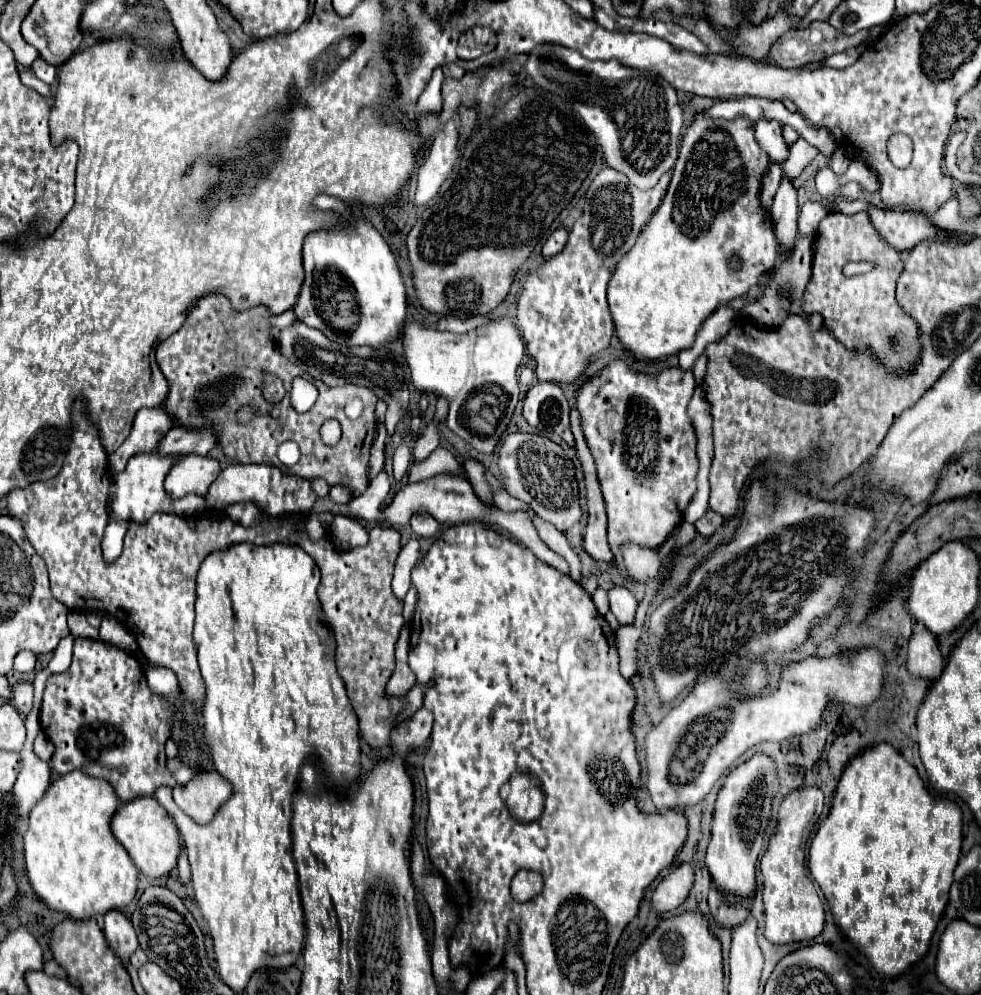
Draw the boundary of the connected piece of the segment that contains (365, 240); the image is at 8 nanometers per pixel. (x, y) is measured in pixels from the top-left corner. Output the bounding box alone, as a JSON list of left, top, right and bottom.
[296,196,406,348]

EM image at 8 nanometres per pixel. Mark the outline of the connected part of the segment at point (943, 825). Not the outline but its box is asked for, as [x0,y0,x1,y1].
[808,742,962,976]

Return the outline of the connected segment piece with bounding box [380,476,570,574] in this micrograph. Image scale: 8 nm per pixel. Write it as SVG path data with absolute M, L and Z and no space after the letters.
M436 476L436 478L428 478L428 480L422 480L422 482L414 482L414 484L406 484L402 486L396 496L380 510L382 512L382 518L386 522L386 526L390 528L406 528L410 526L410 520L414 514L418 512L428 512L430 516L434 516L440 524L450 524L450 526L456 526L456 524L464 524L464 522L480 522L480 524L492 524L492 526L498 526L502 530L508 530L518 542L522 542L528 550L534 552L534 556L538 556L542 562L546 562L548 566L554 566L556 570L560 570L562 574L570 574L570 566L568 562L556 554L554 550L550 550L538 536L532 520L524 514L524 512L514 512L514 514L506 514L502 510L498 510L496 506L490 506L490 504L484 504L472 484L464 478L456 478L456 476Z

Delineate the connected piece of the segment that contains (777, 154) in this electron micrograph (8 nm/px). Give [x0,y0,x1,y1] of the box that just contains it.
[755,118,788,162]

